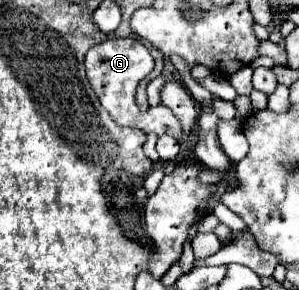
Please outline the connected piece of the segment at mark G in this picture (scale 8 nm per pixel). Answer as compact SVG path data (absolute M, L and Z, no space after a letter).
M111 37L95 47L91 47L85 55L85 69L87 69L87 77L89 77L89 83L95 91L95 95L99 97L103 109L109 111L111 119L121 125L121 127L131 127L131 129L141 129L145 135L149 133L155 133L157 137L159 135L171 135L173 139L177 139L177 143L181 145L181 151L185 155L191 155L193 153L193 135L191 133L183 133L181 129L181 123L179 119L171 113L171 109L163 107L162 104L153 107L153 109L147 109L147 111L139 111L139 107L135 105L135 89L139 85L139 81L143 77L147 77L147 73L153 69L153 57L149 55L149 51L145 49L143 43L139 43L137 39L131 39L131 37L125 37L125 39L119 39L119 37Z

